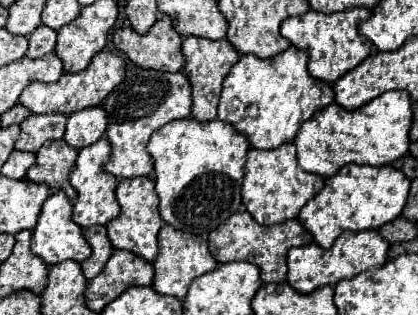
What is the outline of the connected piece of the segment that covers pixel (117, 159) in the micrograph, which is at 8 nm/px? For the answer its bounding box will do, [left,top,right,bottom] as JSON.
[104,64,192,178]

